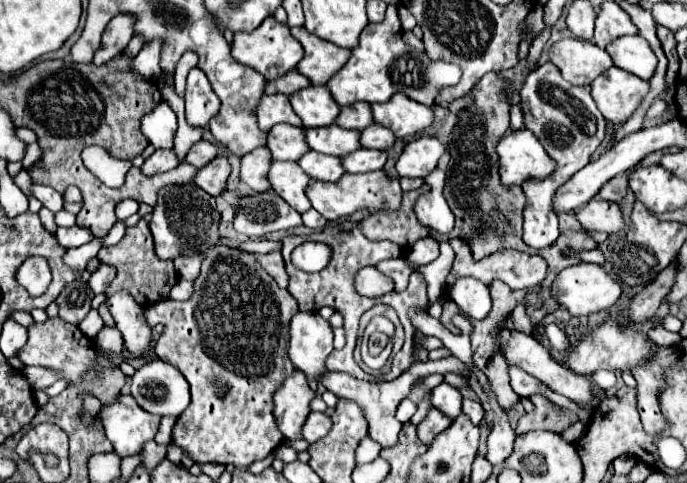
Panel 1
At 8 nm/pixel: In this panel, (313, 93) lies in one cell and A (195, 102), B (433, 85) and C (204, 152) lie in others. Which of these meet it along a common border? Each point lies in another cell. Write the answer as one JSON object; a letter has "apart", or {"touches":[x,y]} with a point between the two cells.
{"A":"apart","B":{"touches":[331,96]},"C":"apart"}

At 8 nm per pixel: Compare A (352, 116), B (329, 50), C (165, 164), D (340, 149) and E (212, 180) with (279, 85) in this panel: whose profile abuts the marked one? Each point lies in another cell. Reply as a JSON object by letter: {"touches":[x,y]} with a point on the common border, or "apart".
{"A":"apart","B":{"touches":[304,75]},"C":"apart","D":"apart","E":"apart"}

